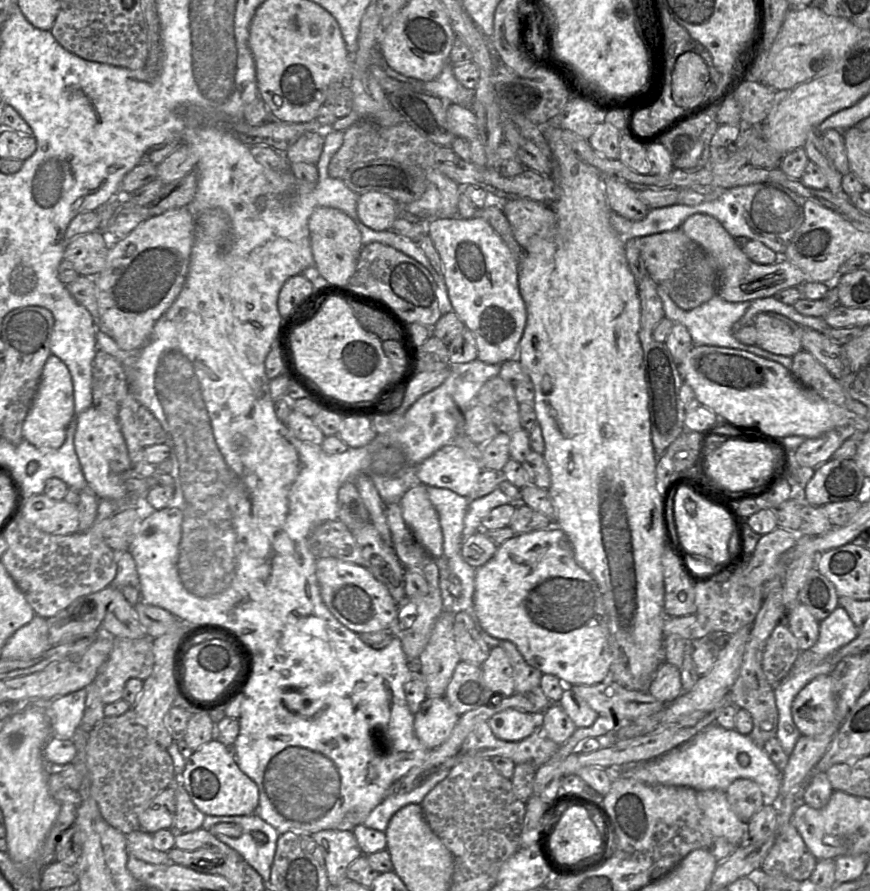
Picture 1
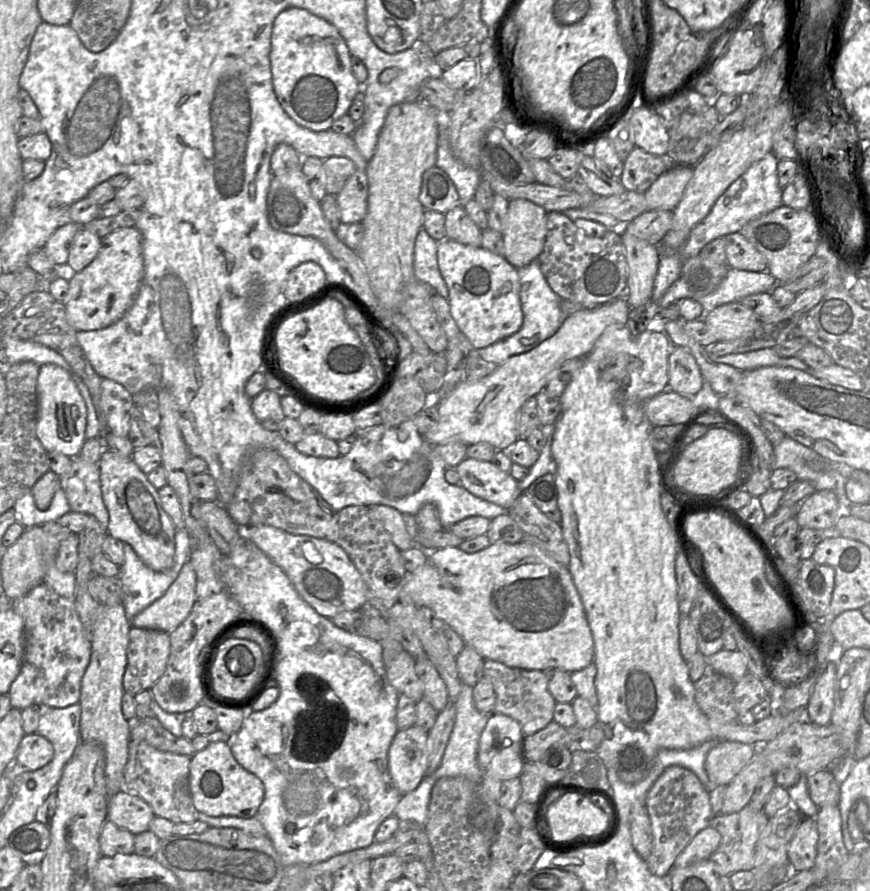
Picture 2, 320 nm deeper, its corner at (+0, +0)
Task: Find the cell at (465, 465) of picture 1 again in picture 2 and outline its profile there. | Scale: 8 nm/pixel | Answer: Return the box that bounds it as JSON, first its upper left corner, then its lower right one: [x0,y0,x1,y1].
[455,458,523,510]

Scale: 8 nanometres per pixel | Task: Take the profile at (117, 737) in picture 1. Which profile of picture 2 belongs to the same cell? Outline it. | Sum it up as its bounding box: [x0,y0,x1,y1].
[130,714,196,757]

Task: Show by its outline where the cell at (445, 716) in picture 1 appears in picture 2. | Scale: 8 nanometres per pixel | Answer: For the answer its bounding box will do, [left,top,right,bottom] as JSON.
[388,725,429,795]

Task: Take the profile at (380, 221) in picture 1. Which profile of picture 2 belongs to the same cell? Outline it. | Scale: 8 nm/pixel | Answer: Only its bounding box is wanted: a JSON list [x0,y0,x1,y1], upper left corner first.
[335,170,368,225]

